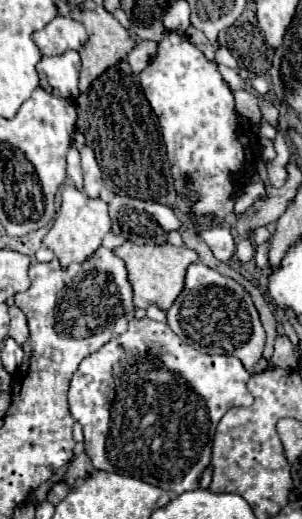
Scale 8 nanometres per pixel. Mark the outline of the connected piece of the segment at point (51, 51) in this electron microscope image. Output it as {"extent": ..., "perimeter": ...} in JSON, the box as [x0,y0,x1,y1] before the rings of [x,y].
{"extent":[32,16,86,56],"perimeter":[[[56,16],[42,30],[32,34],[34,44],[44,56],[56,56],[66,50],[80,50],[80,44],[86,40],[84,26],[72,18]]]}

